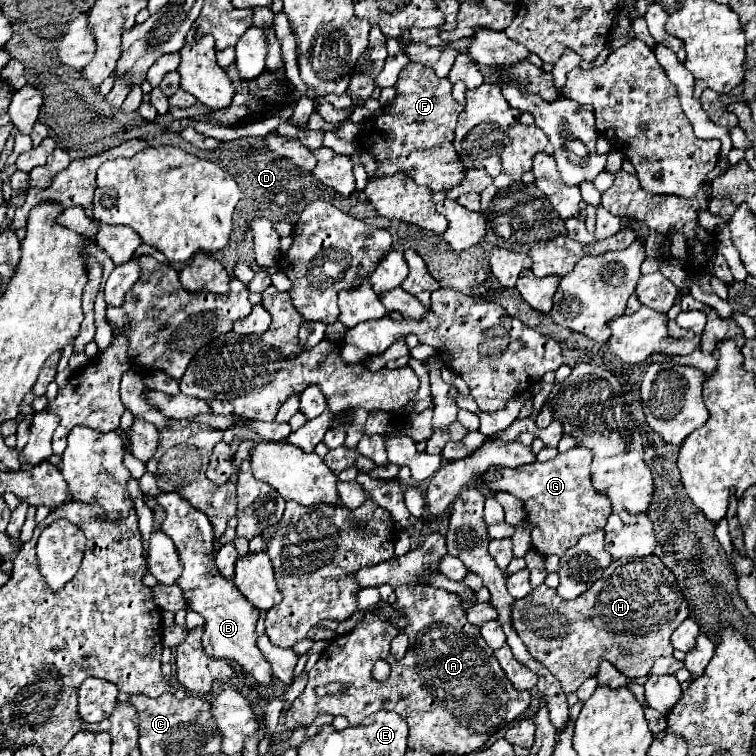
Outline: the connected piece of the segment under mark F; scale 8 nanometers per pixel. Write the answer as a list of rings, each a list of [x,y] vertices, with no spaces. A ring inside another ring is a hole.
[[[410,62],[400,74],[396,90],[396,100],[374,112],[372,120],[362,128],[360,144],[372,152],[378,162],[374,176],[404,172],[414,182],[428,186],[432,192],[444,192],[456,186],[464,176],[464,166],[452,148],[452,138],[464,106],[452,98],[450,80],[438,78],[434,70],[418,62]]]

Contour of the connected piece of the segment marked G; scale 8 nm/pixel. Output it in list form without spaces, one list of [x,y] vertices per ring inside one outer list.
[[[572,448],[564,454],[558,454],[556,458],[548,460],[548,462],[532,462],[518,468],[518,470],[512,470],[512,468],[498,468],[496,474],[492,474],[494,468],[490,468],[482,478],[490,484],[492,490],[502,490],[502,492],[508,492],[516,498],[520,498],[524,502],[524,510],[530,514],[530,530],[532,530],[532,546],[542,554],[542,556],[550,556],[550,554],[556,554],[556,556],[562,556],[570,546],[574,546],[584,534],[590,534],[590,532],[596,532],[600,528],[604,528],[606,524],[606,518],[612,514],[610,510],[610,500],[604,498],[602,494],[598,494],[596,490],[592,490],[592,484],[590,484],[590,450],[586,448]]]

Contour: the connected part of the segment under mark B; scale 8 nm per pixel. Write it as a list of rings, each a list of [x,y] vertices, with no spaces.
[[[162,492],[154,496],[156,506],[164,510],[164,520],[160,524],[160,530],[174,540],[174,546],[180,556],[182,574],[176,580],[176,584],[182,588],[182,596],[186,598],[186,604],[190,610],[198,612],[204,622],[204,634],[202,634],[202,646],[208,656],[214,658],[226,658],[232,662],[238,662],[248,674],[256,678],[256,682],[268,686],[272,684],[272,668],[270,662],[262,656],[262,652],[256,646],[256,620],[258,610],[238,594],[238,590],[232,586],[230,580],[222,578],[216,564],[214,564],[214,544],[212,544],[212,524],[198,508],[194,508],[186,498],[182,498],[176,492]]]

